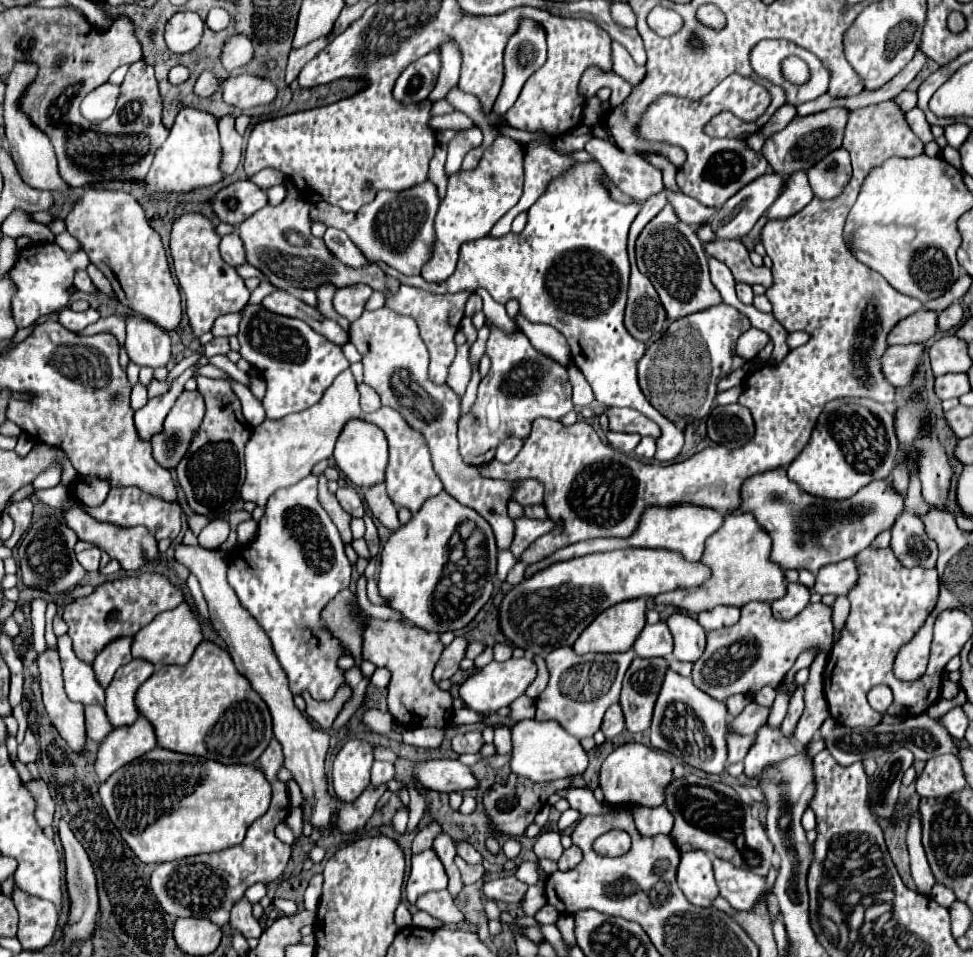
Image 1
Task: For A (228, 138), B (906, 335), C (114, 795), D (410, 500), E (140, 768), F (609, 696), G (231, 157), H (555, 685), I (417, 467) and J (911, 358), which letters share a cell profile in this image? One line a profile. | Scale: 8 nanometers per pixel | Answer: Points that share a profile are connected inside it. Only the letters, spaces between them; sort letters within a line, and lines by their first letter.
A G
B
C E
D I
F H
J

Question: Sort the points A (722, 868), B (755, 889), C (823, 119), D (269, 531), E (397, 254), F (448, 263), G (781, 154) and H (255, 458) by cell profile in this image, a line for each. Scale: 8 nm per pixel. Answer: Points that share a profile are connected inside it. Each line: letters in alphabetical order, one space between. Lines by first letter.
A B
C G
D
E
F
H

